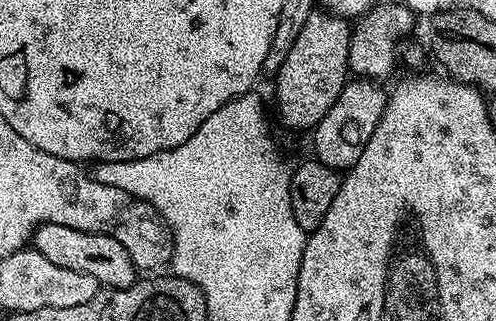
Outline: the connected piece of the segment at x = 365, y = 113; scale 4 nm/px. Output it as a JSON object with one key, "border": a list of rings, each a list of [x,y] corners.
{"border":[[[371,78],[348,79],[337,102],[333,102],[333,106],[329,106],[329,114],[325,114],[325,118],[321,118],[319,125],[313,129],[314,159],[330,168],[346,170],[354,166],[357,158],[361,158],[361,150],[365,150],[365,142],[369,142],[387,105],[388,93],[382,92],[375,84],[378,83]]]}

